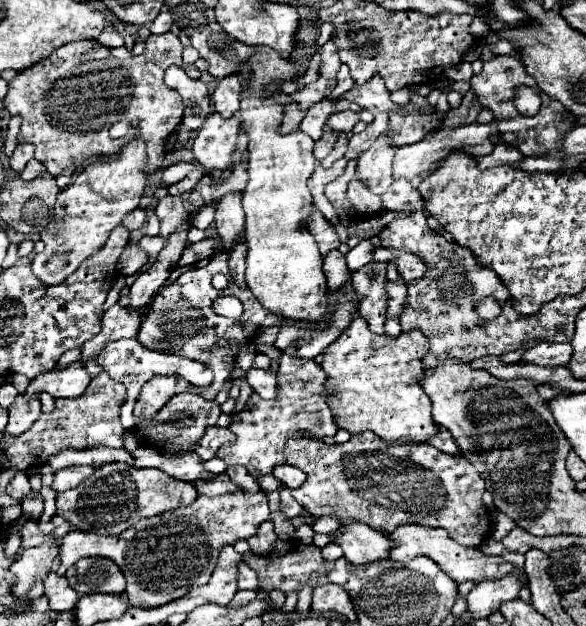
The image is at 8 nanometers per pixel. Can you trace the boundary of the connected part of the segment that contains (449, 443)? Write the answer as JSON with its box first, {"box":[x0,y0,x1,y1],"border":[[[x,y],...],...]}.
{"box":[429,427,459,455],"border":[[[439,427],[439,433],[429,441],[429,445],[437,447],[437,449],[443,451],[443,453],[451,453],[451,455],[459,453],[459,449],[457,449],[457,445],[453,443],[453,437],[449,435],[449,431],[445,431],[445,429],[441,429],[441,427]]]}

